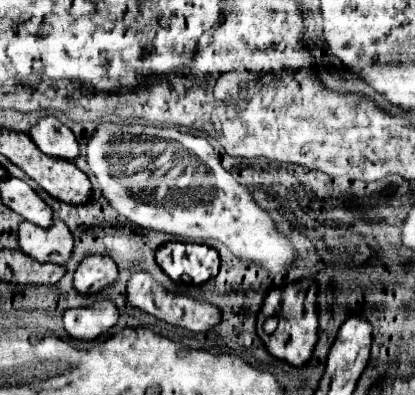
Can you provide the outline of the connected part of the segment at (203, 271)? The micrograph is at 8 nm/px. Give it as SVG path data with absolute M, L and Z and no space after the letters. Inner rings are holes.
M166 242L156 250L156 262L176 284L200 286L220 270L218 252L202 244Z

